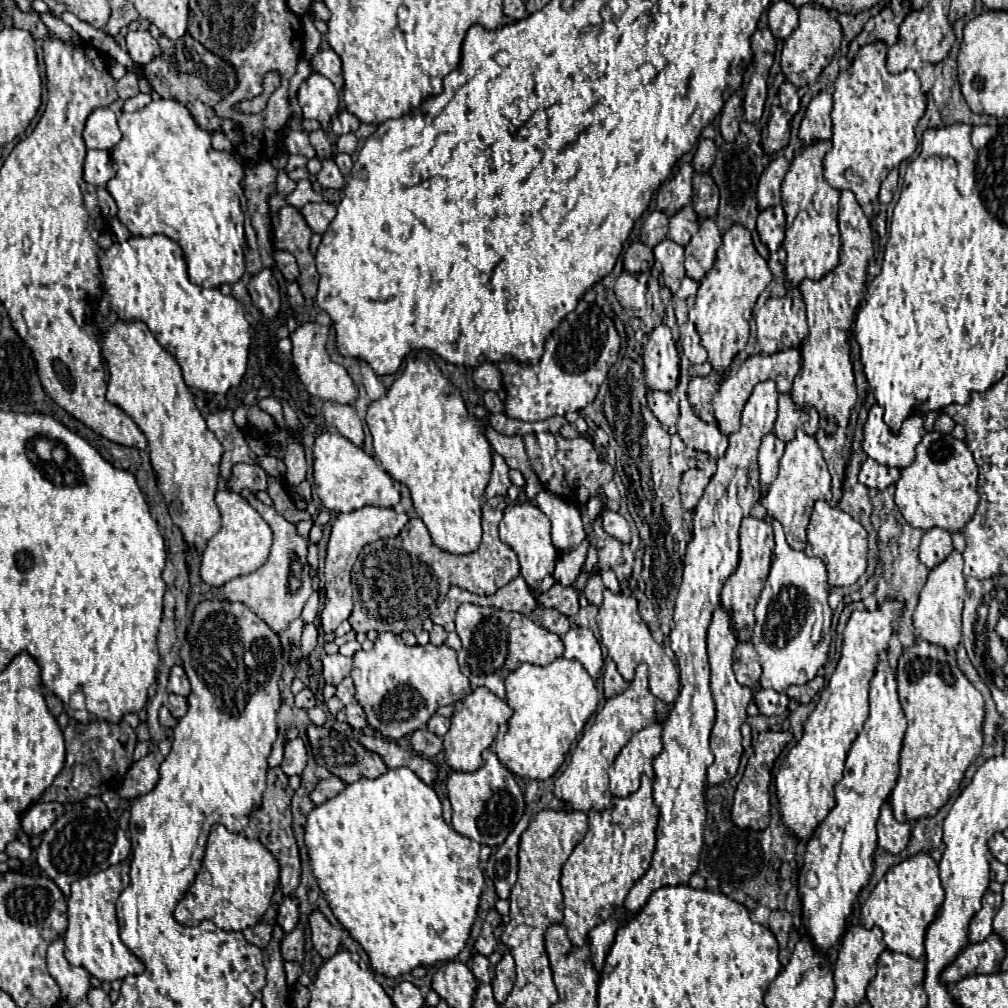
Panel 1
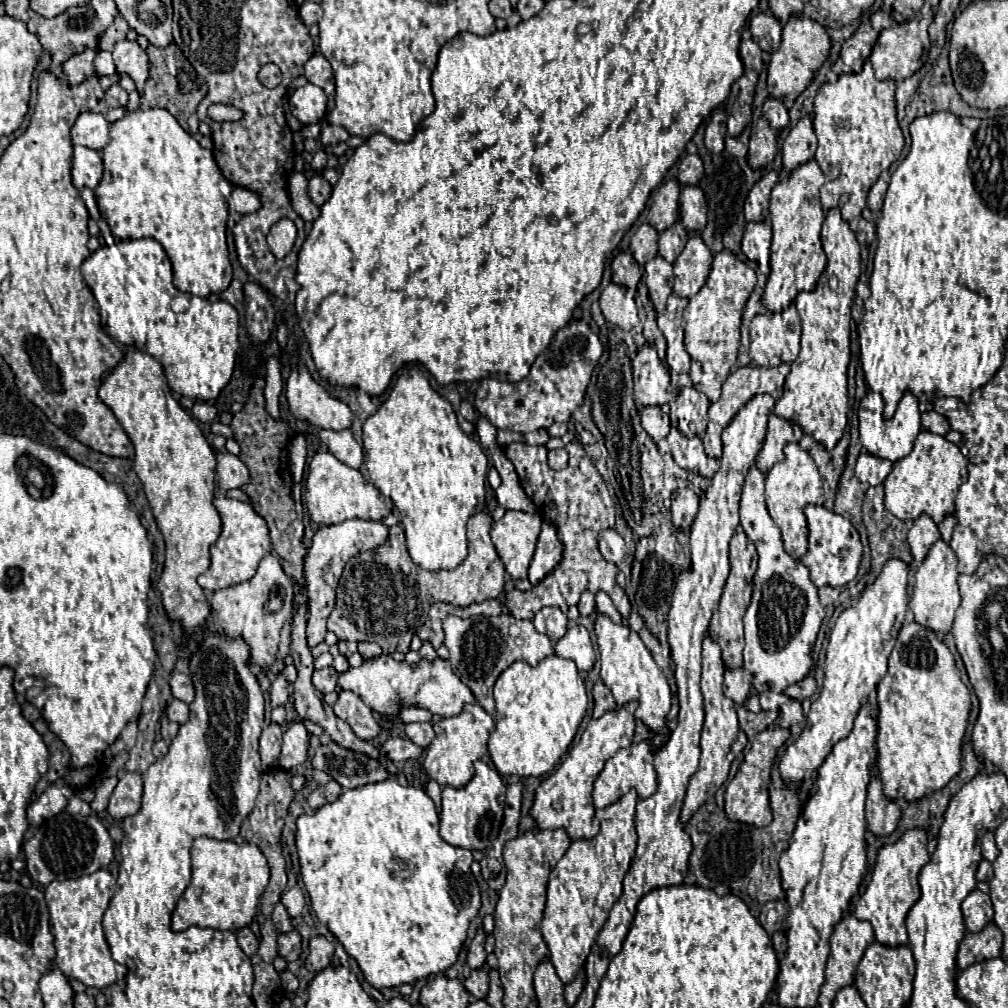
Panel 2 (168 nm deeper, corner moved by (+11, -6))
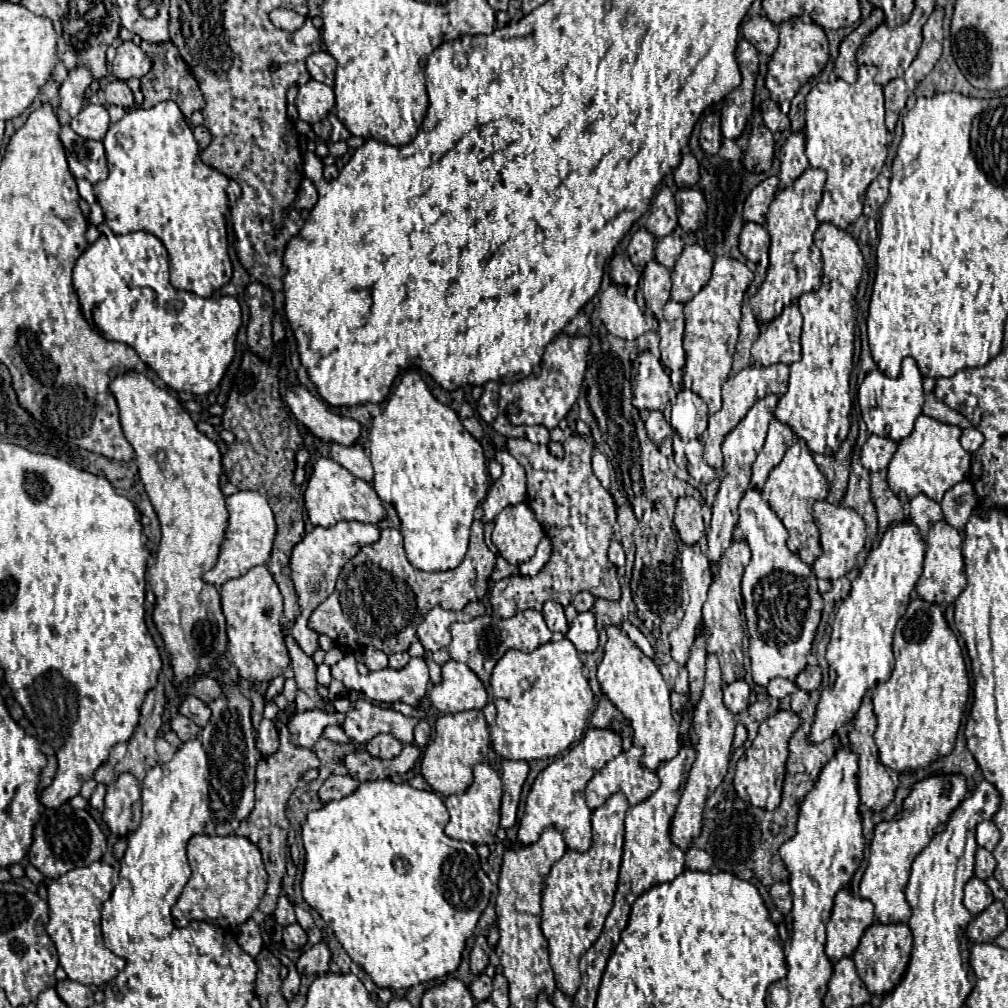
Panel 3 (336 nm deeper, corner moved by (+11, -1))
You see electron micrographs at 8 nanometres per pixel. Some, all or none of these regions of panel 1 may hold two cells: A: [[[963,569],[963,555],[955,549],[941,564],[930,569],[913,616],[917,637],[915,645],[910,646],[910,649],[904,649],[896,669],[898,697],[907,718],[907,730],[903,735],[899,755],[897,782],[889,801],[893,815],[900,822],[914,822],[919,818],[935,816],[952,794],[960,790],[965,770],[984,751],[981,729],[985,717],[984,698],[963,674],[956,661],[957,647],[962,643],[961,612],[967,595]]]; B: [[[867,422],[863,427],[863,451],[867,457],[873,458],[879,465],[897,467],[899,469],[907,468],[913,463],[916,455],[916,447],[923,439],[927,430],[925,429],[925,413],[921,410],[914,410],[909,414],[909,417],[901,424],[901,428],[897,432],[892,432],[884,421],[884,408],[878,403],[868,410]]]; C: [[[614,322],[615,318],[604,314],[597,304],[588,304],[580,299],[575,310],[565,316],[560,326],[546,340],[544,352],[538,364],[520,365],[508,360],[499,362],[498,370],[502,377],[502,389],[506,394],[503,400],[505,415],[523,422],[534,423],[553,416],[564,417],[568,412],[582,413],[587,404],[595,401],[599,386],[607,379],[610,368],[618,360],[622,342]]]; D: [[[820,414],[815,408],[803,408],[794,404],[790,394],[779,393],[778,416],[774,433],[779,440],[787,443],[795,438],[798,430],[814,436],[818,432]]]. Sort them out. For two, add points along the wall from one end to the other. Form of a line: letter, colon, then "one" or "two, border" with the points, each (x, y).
A: two, border (917, 638), (929, 641), (948, 651), (955, 651)
B: one
C: one
D: one

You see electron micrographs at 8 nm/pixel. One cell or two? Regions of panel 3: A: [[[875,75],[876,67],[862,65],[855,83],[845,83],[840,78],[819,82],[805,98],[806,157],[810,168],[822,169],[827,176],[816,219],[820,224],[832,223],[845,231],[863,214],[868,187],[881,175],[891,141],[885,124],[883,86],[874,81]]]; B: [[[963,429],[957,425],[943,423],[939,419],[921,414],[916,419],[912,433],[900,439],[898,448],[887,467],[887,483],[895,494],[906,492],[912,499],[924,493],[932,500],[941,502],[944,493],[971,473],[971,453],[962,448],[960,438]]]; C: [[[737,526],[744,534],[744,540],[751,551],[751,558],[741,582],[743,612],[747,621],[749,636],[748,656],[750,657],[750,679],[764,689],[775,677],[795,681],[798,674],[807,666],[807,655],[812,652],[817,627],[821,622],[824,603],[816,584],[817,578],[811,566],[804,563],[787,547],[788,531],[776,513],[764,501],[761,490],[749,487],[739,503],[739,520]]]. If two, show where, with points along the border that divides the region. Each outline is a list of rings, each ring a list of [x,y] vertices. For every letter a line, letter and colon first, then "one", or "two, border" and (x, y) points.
A: one
B: one
C: one

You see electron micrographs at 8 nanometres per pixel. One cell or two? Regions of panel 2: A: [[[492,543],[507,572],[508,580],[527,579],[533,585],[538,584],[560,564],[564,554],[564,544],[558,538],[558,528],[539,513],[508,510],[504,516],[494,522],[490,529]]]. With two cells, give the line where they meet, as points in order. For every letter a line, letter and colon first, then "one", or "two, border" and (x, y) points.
A: two, border (542, 518), (535, 549), (527, 570), (527, 579)

